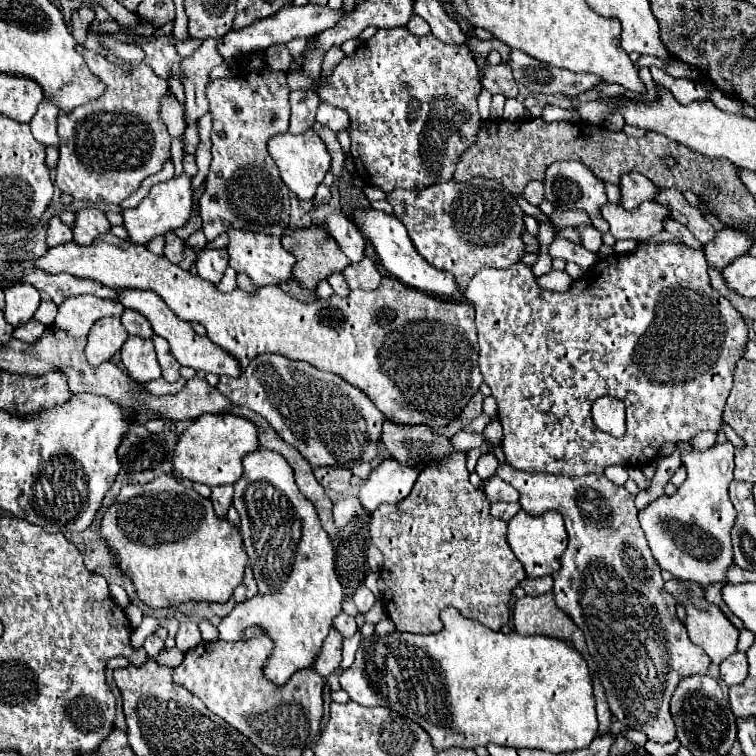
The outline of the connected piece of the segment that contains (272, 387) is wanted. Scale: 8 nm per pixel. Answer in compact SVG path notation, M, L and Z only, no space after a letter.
M264 354L254 358L240 378L222 376L218 390L236 406L244 406L256 414L260 414L268 424L288 442L292 444L310 464L318 466L356 466L362 462L372 462L378 456L378 442L382 434L384 414L370 402L370 398L342 380L336 374L326 374L310 366L308 362L296 362L284 358L280 354Z

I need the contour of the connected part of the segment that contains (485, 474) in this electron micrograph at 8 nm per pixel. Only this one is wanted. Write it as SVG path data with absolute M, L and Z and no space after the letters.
M488 452L488 454L480 456L480 460L476 464L476 474L482 480L486 480L486 478L492 478L496 474L496 468L498 468L498 460L496 460L496 456L492 452Z

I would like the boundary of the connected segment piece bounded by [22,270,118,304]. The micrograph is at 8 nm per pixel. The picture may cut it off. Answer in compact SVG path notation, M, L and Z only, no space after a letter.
M28 270L22 282L36 286L54 304L62 304L66 298L80 294L94 294L100 298L114 298L114 300L118 298L118 292L114 288L100 286L100 282L92 282L84 278L72 278L70 274L44 274L42 270Z

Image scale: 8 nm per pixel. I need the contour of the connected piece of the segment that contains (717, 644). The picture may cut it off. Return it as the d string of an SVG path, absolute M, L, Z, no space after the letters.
M668 580L664 582L664 588L666 592L670 592L678 604L682 604L686 608L686 620L684 620L684 626L688 630L688 636L694 644L702 646L704 652L710 656L710 660L714 664L722 664L730 654L736 652L736 644L738 644L738 630L730 624L730 620L722 614L722 610L714 604L710 604L706 598L692 598L686 590L686 586L680 582L680 580Z

